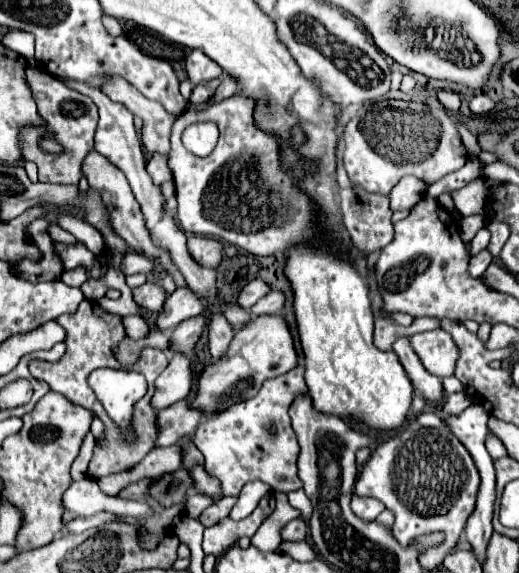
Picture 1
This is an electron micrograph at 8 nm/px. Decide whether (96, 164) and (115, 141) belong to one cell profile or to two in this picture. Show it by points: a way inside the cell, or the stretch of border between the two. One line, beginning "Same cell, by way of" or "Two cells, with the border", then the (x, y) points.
Two cells, with the border (94, 151), (105, 156), (107, 160), (111, 161), (111, 164), (120, 167), (133, 191), (133, 196), (137, 200)

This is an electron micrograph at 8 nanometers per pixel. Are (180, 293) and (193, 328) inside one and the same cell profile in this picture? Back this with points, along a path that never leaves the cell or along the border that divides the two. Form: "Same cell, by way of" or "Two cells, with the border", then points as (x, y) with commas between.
Two cells, with the border (171, 332), (180, 323), (183, 323), (183, 320), (194, 318), (206, 312)

